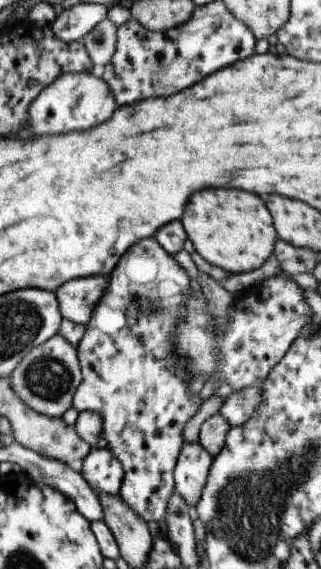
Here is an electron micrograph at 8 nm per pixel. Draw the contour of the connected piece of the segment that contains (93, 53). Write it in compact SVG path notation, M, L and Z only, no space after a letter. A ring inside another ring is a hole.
M103 18L92 30L83 35L80 42L84 45L91 63L102 66L107 63L115 48L116 26Z

